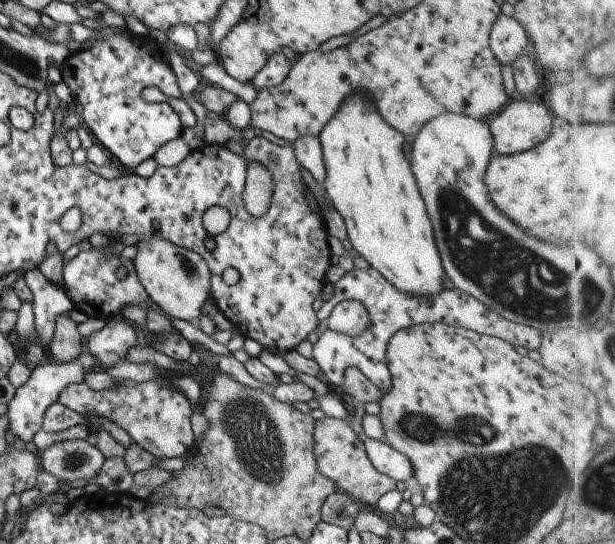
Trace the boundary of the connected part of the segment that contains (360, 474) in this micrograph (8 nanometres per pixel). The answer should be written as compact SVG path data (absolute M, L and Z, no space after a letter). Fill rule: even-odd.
M324 417L315 421L312 440L312 452L318 472L334 485L336 491L353 498L364 508L374 508L382 495L395 490L395 481L372 467L364 452L363 443L357 439L347 419Z

